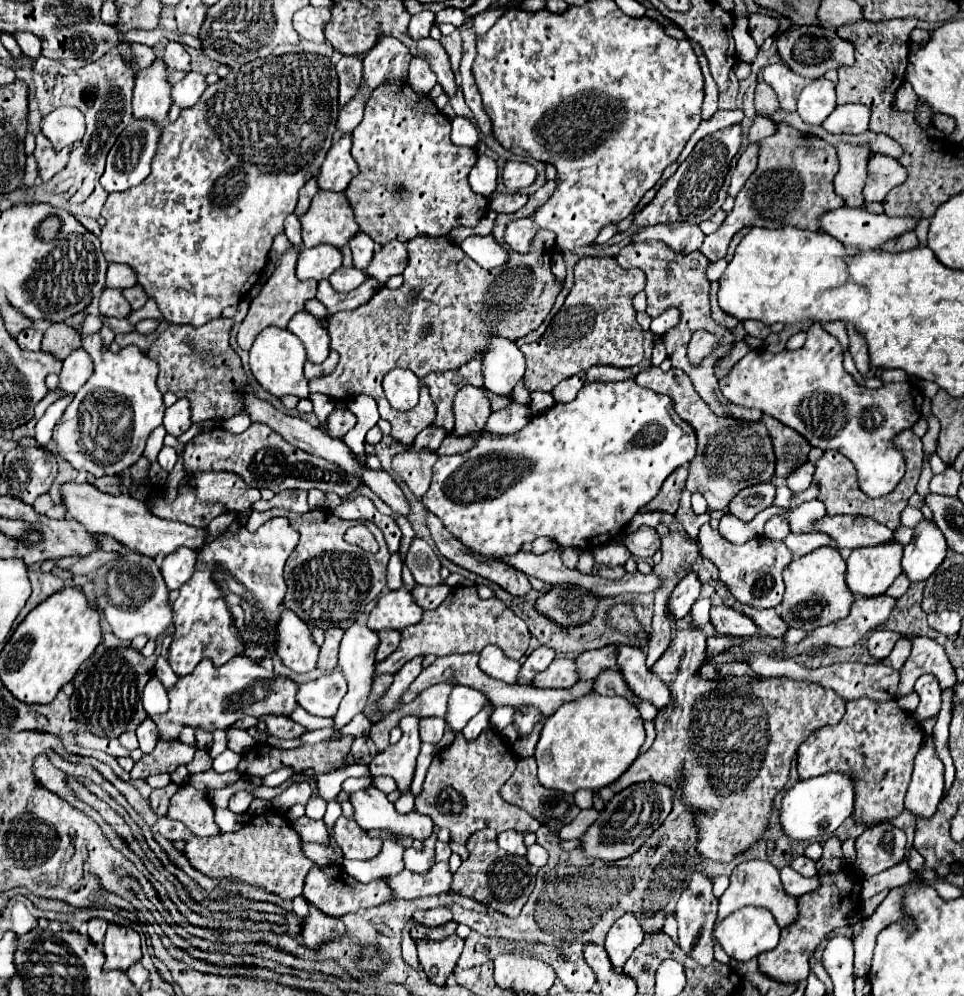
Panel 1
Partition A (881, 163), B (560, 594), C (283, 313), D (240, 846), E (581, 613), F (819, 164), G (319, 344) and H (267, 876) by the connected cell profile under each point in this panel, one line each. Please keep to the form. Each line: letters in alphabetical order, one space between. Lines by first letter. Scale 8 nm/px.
A
B E
C
D H
F
G

